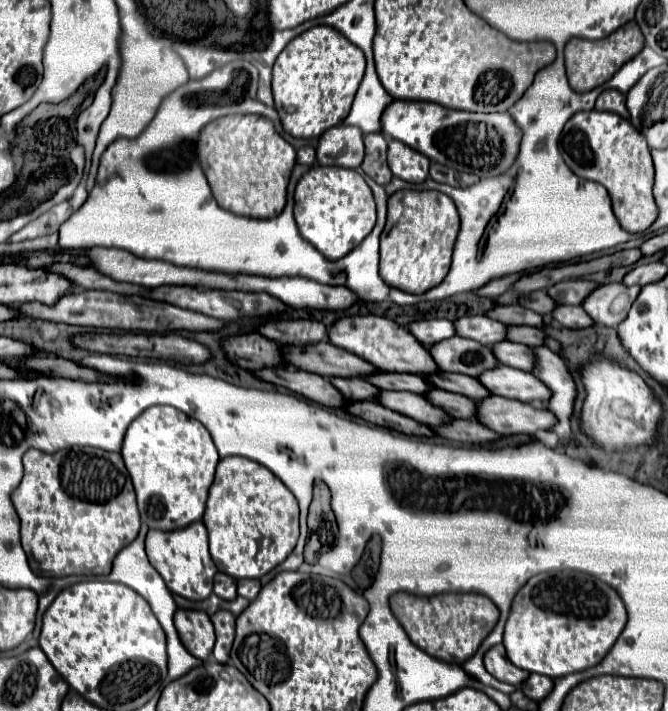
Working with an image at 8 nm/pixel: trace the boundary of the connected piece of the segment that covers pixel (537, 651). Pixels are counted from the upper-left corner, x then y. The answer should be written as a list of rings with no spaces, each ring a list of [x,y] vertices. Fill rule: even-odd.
[[[549,571],[531,577],[515,595],[503,645],[509,661],[519,669],[557,679],[597,665],[625,623],[623,601],[607,583],[581,571]]]

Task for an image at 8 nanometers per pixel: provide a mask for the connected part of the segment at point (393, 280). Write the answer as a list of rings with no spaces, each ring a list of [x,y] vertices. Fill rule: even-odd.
[[[403,189],[389,197],[387,223],[381,233],[379,275],[397,289],[407,293],[423,293],[439,285],[449,267],[455,237],[459,233],[459,215],[451,197],[439,191]]]

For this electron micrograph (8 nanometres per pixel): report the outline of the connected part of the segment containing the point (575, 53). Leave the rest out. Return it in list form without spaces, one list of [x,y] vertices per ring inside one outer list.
[[[635,21],[625,23],[615,33],[611,33],[609,37],[599,39],[599,41],[571,39],[565,45],[565,67],[567,67],[569,85],[581,93],[581,91],[591,91],[591,89],[607,83],[621,69],[621,65],[625,65],[629,59],[633,59],[643,49],[643,45],[645,45],[643,33],[639,31],[639,25]]]

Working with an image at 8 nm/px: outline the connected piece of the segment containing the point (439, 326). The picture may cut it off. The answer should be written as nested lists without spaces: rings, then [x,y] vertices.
[[[425,319],[425,321],[415,321],[409,325],[409,333],[415,335],[421,345],[431,347],[443,339],[453,337],[453,323],[447,319]]]

